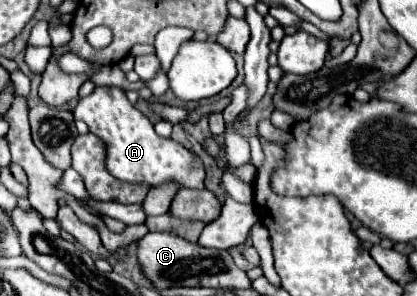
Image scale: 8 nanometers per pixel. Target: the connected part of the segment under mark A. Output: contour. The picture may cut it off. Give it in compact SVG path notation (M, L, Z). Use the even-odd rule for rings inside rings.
M96 87L92 95L78 101L74 117L82 119L90 133L98 135L106 145L106 169L112 177L128 183L146 183L150 187L162 183L178 183L188 189L204 189L204 165L202 159L188 151L184 145L164 139L154 131L150 119L140 113L118 87Z

